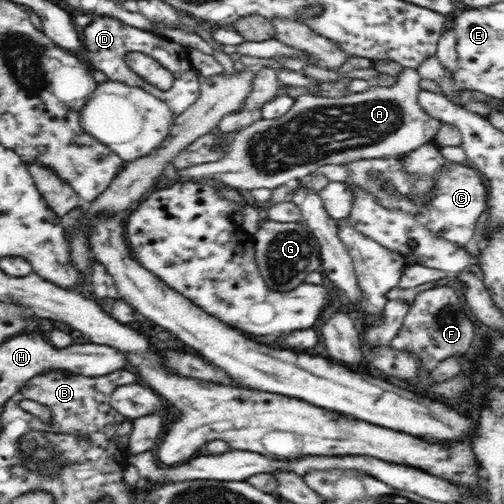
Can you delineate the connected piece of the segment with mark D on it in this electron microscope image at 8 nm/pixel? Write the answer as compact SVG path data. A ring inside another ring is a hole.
M94 14L93 20L88 26L80 30L84 45L84 50L82 50L80 57L87 61L92 69L102 70L109 80L123 82L124 84L144 89L144 91L164 101L174 113L174 116L182 114L193 102L196 102L201 79L190 61L190 50L184 46L176 44L176 42L172 42L159 34L126 25L114 17L98 16L97 14ZM130 52L148 54L148 56L160 62L166 70L170 70L174 75L174 84L170 92L160 90L156 86L148 84L137 74L134 74L126 64L126 61L124 61L124 56Z

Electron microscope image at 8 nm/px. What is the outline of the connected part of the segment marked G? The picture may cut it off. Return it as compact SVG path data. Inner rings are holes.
M266 220L254 235L254 255L262 278L276 292L294 290L305 282L307 274L320 270L318 241L304 222L274 222Z

